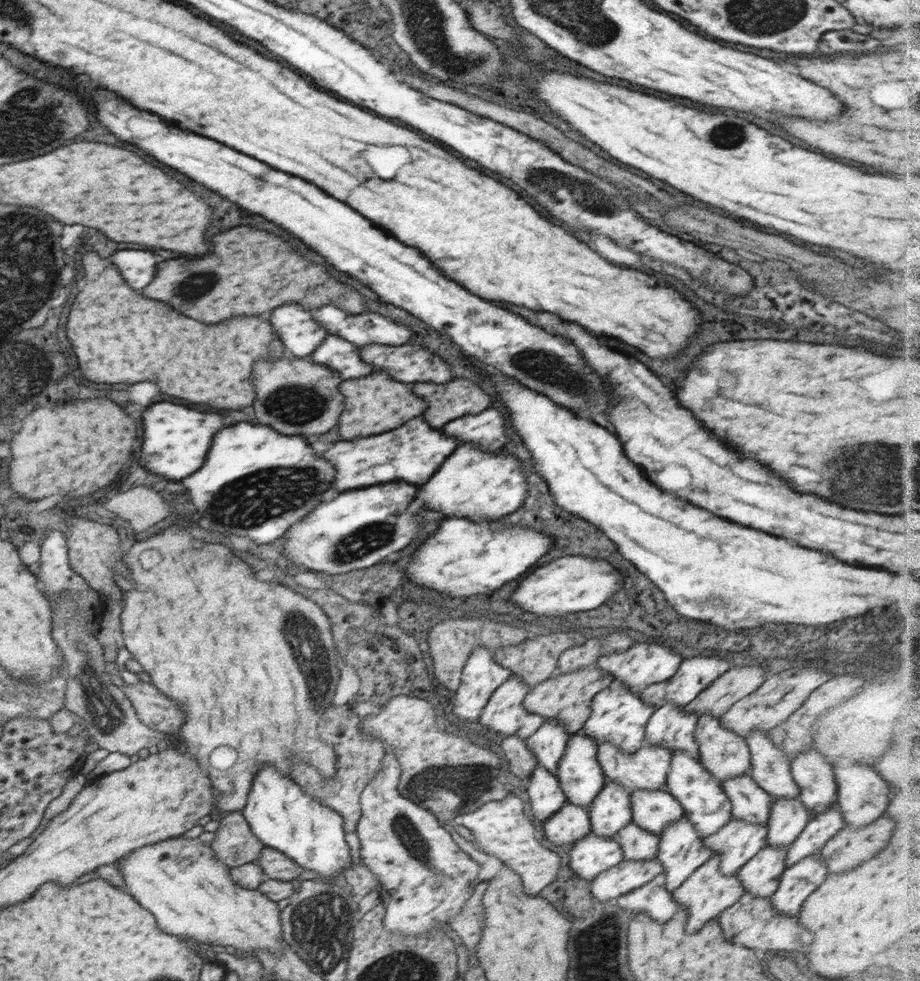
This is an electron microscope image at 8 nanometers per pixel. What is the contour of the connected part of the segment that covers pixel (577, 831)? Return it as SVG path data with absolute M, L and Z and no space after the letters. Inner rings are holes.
M566 802L543 822L546 838L556 846L572 846L591 832L587 808Z

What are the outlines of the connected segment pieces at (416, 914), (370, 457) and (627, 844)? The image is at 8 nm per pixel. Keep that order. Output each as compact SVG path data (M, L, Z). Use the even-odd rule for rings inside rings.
M387 749L381 769L360 795L361 817L355 830L360 840L360 857L369 870L378 877L381 886L380 899L387 908L383 916L383 927L391 934L402 936L423 936L439 930L462 910L472 891L480 882L480 863L464 853L452 835L444 829L434 814L424 809L419 801L408 801L397 789L401 775L398 761Z
M422 416L412 418L400 428L390 432L382 432L378 436L358 438L352 442L338 442L330 450L322 454L322 458L330 460L336 466L336 480L334 488L338 490L356 490L368 488L382 482L406 480L406 482L420 482L424 484L431 479L441 464L452 454L458 446L456 438L448 438L438 430L430 428Z
M631 821L616 834L622 847L623 860L652 860L657 856L659 835L642 830Z

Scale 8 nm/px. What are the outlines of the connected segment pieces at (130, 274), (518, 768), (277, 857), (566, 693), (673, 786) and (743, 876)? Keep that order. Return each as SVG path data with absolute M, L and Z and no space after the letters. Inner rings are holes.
M118 250L112 256L112 264L116 264L126 284L138 290L150 284L150 280L154 278L154 268L158 264L158 258L152 252L144 250Z
M518 735L506 737L501 743L504 758L508 761L510 772L519 779L530 777L532 771L537 767L537 760L526 748L525 740Z
M264 847L259 854L258 867L262 869L265 880L274 879L290 882L304 871L302 867L288 859L283 852Z
M595 665L585 666L576 672L567 672L543 680L533 686L525 696L524 707L528 712L543 716L547 720L554 718L568 732L568 736L580 732L591 715L592 699L598 692L614 681L611 674Z
M674 750L671 767L667 774L664 790L669 792L684 809L684 816L694 825L696 832L704 839L718 832L731 819L731 802L723 791L722 784L704 767L698 757L682 750Z
M767 845L737 872L745 892L758 898L772 897L786 866L787 847Z

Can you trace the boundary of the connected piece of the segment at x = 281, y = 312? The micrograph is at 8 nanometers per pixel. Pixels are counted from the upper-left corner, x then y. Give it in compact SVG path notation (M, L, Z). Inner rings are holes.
M284 304L270 316L282 351L296 358L308 358L328 336L327 330L312 318L313 310L301 304Z

